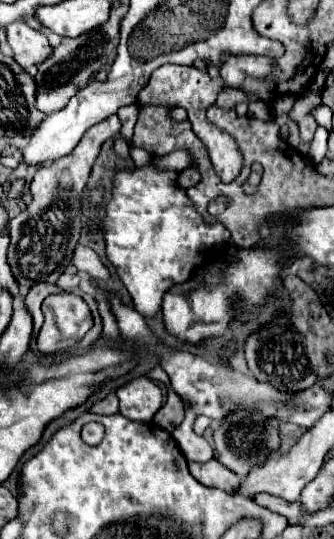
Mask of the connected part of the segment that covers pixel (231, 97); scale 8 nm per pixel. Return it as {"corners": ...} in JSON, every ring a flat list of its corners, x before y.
{"corners":[[230,87,230,89,224,89,224,91,218,95,216,105,218,105,218,107,224,107,224,109,234,109,234,105,240,103,240,101,248,101,246,93,240,93,240,91,236,91,236,89]]}

